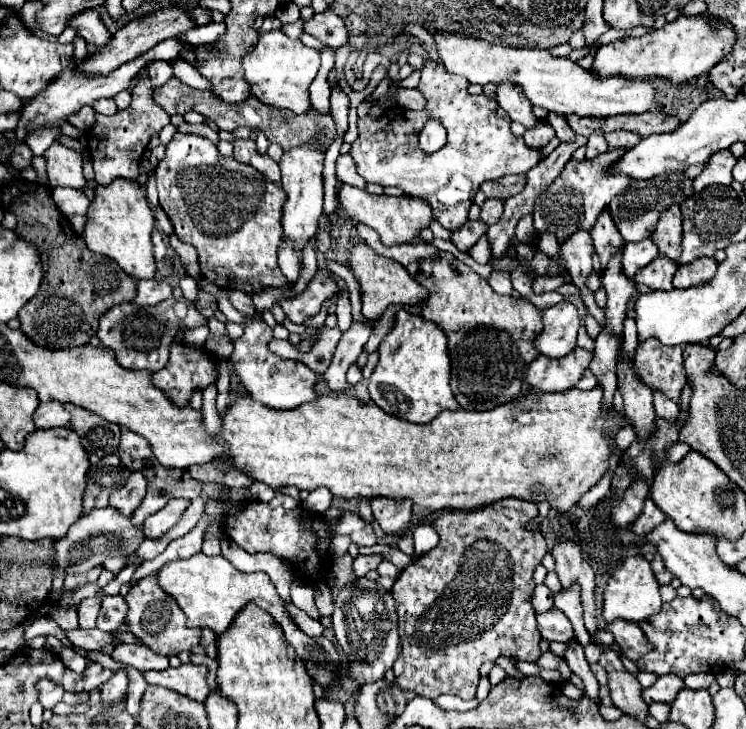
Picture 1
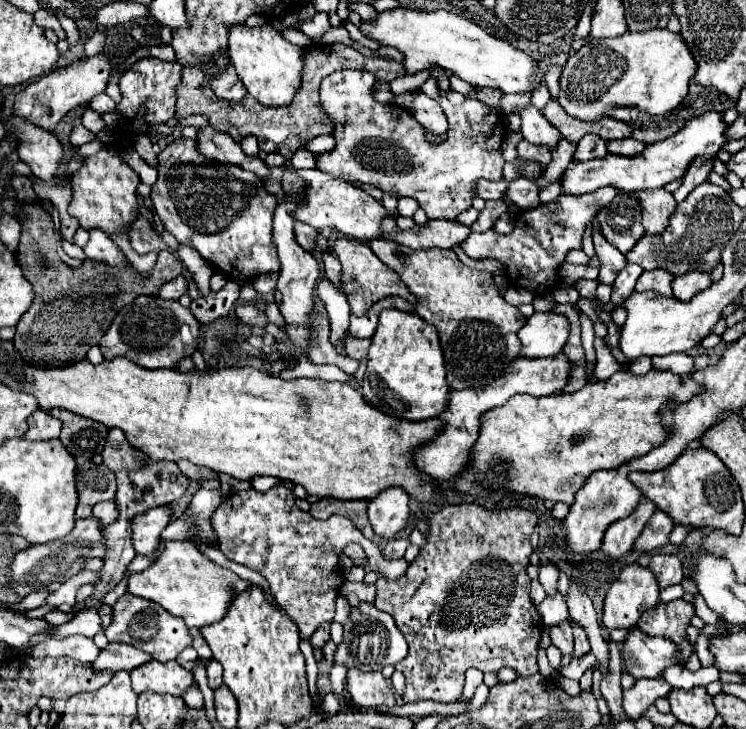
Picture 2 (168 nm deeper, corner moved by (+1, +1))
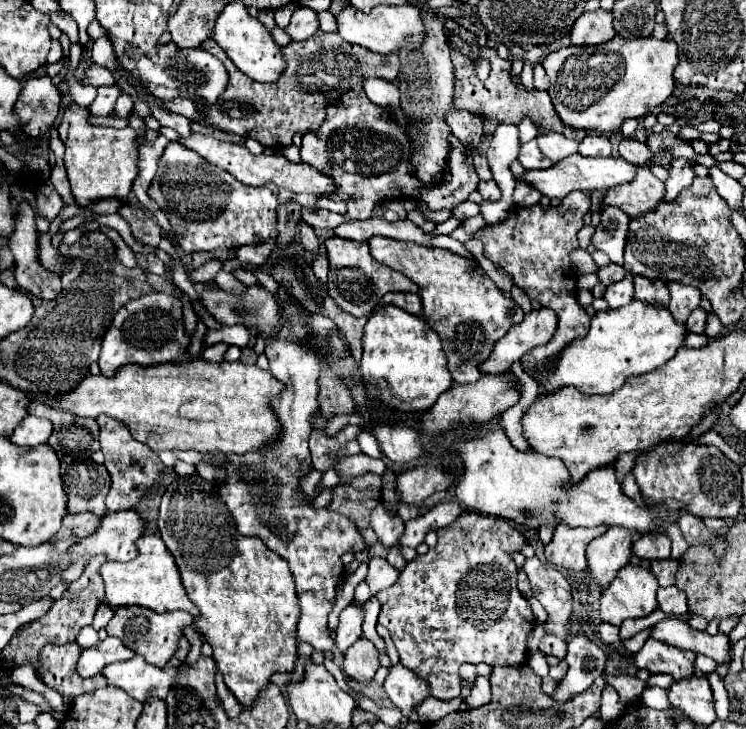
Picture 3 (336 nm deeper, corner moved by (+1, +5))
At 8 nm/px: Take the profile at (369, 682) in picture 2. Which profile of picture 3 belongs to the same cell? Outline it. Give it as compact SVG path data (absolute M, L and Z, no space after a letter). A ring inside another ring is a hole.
M359 638L353 646L347 648L343 670L349 678L357 680L359 684L367 684L373 680L377 668L379 668L377 648L367 638Z

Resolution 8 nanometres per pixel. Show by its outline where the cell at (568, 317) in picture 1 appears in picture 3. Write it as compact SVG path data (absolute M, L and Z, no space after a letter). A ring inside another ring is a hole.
M541 308L525 314L525 318L493 346L493 354L481 364L481 374L505 374L515 360L521 360L535 346L543 346L557 330L557 314Z

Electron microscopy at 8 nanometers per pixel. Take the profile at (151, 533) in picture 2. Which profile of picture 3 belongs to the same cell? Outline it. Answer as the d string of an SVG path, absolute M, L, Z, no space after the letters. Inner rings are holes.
M125 510L125 512L113 512L101 518L101 526L97 528L97 534L91 534L89 538L83 538L73 546L71 562L85 558L87 562L103 554L107 560L115 562L129 562L137 556L135 540L141 536L145 522L139 518L137 512Z

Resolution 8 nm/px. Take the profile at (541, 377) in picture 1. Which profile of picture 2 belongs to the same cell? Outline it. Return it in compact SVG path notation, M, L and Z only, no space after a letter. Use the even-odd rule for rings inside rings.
M565 354L551 358L517 358L515 362L511 362L505 374L497 378L497 382L491 382L483 390L451 392L449 406L439 416L445 422L445 428L429 444L415 450L415 462L419 470L423 470L435 482L449 482L457 478L467 468L469 450L479 436L479 418L483 412L505 404L515 394L531 394L531 396L561 394L567 380L569 380L569 358L565 358Z

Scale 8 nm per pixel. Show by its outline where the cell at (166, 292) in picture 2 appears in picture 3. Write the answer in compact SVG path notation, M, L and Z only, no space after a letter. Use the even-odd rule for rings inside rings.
M209 260L209 262L205 262L203 266L199 266L199 268L195 268L193 272L191 272L191 282L209 282L209 280L213 280L215 278L215 274L221 270L221 262L219 260Z

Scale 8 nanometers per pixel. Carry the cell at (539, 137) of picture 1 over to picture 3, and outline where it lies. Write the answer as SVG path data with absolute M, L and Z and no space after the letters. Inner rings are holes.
M531 140L527 144L521 146L519 152L519 162L523 168L531 170L531 168L549 168L553 162L549 162L549 158L545 158L537 146L537 140Z

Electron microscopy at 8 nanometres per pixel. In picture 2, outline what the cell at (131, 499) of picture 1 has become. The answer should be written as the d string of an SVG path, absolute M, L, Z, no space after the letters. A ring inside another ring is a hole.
M115 500L99 502L99 504L93 508L93 516L97 516L105 526L111 524L111 522L115 522L115 520L117 520L117 514L119 514L119 510L117 510Z

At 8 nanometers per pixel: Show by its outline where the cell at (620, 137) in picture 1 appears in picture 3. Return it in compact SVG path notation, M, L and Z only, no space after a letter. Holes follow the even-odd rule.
M623 138L619 142L619 156L633 164L645 164L649 158L653 158L653 152L647 148L647 144L637 142L635 138Z

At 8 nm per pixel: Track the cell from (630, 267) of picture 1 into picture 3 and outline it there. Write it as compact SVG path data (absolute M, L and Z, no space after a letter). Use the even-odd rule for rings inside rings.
M627 274L625 280L611 284L611 286L605 290L603 298L607 300L609 308L613 308L613 310L623 308L625 304L629 304L629 302L633 300L633 274Z

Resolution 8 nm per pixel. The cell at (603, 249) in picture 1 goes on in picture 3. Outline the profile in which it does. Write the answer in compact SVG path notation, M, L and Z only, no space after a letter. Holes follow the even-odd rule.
M617 264L603 266L603 268L599 268L599 272L597 272L599 280L601 280L605 286L609 286L609 284L621 280L621 278L625 278L625 274L627 274L627 272L623 270L623 266L617 266Z

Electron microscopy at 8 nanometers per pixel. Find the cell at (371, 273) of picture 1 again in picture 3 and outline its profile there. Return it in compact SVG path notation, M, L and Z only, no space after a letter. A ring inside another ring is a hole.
M327 238L325 240L325 250L329 258L329 278L327 278L327 290L329 296L341 306L341 310L363 318L373 312L373 308L379 304L381 296L387 292L417 292L417 284L405 278L401 272L391 270L385 264L379 264L375 258L369 254L367 242L355 242L347 238Z

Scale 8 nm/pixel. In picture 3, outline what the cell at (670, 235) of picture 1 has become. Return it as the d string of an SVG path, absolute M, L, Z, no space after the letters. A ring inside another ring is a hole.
M641 168L633 182L609 188L603 198L603 206L617 206L625 214L637 218L653 210L663 200L663 192L663 182L657 180L649 168Z

